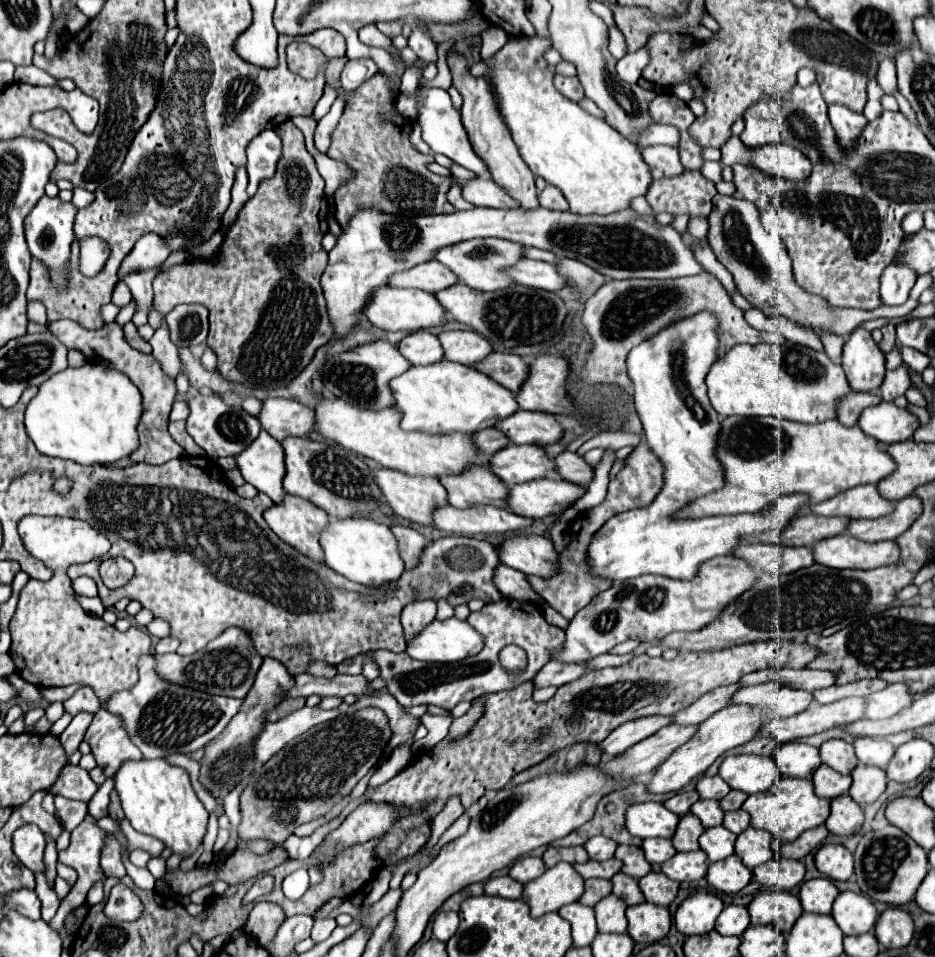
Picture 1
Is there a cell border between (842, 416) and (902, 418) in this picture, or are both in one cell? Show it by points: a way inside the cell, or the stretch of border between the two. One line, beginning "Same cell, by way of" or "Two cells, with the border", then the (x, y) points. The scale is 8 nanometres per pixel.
Two cells, with the border (858, 425), (859, 418), (861, 417), (863, 410), (866, 410), (867, 408), (873, 406), (878, 406), (879, 404), (881, 404), (881, 402), (884, 401)

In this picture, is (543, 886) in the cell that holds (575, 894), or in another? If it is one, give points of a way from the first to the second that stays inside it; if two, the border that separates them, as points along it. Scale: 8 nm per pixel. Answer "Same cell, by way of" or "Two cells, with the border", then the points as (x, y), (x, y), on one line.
Same cell, by way of (559, 891)

